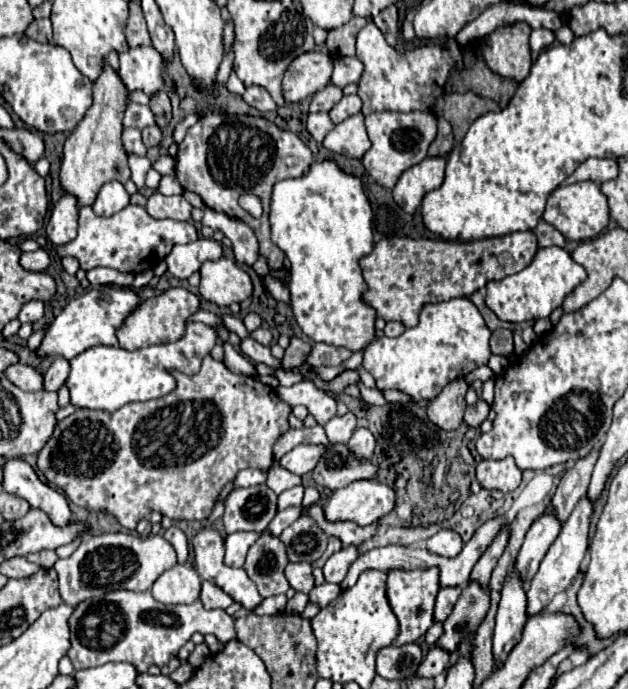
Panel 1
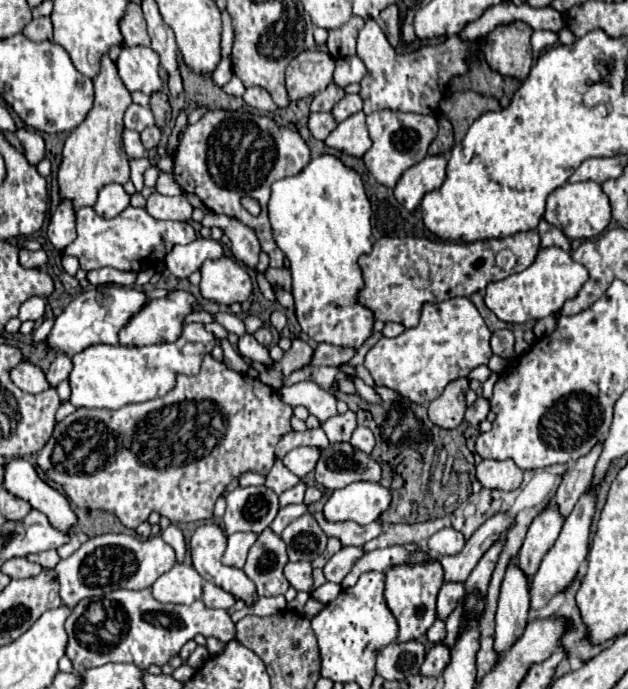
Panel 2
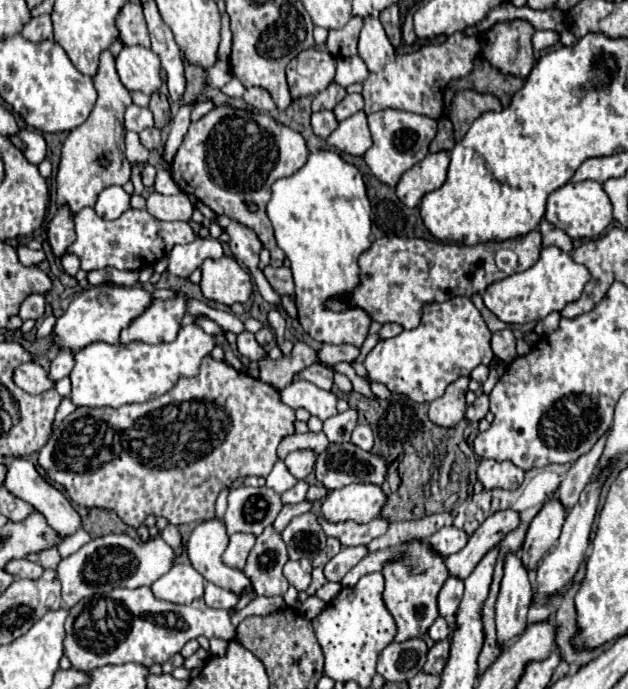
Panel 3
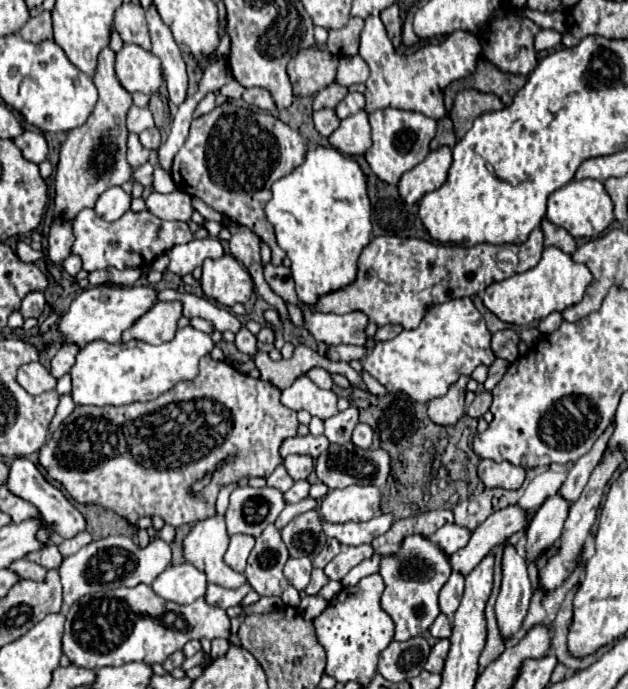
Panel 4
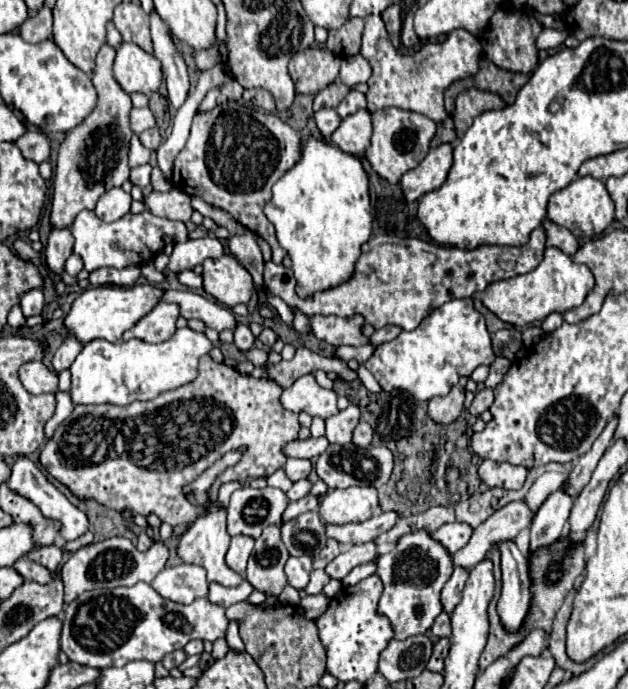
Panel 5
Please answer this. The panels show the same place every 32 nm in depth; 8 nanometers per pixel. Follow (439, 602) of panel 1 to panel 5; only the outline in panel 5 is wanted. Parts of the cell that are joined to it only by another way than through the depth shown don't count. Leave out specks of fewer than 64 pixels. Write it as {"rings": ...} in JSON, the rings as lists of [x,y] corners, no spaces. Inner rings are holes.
{"rings":[[[454,568],[454,574],[450,576],[450,580],[446,582],[444,590],[442,590],[442,604],[444,604],[444,612],[452,614],[452,610],[456,608],[456,604],[460,602],[462,596],[462,588],[468,580],[468,570],[466,568]]]}

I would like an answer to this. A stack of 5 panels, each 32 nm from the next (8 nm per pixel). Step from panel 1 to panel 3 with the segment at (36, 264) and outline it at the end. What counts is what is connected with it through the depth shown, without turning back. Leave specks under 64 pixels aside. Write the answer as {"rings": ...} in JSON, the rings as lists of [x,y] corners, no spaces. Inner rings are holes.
{"rings":[[[20,244],[18,246],[18,256],[20,256],[20,262],[24,266],[34,266],[34,264],[40,264],[44,260],[44,252],[36,252],[36,250],[30,250],[26,244]]]}

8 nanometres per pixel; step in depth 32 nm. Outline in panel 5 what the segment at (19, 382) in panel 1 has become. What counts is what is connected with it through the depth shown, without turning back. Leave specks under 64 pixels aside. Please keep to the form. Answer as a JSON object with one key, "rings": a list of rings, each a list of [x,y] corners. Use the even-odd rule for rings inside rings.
{"rings":[[[26,362],[20,368],[20,382],[30,394],[54,394],[58,392],[58,376],[42,362]]]}

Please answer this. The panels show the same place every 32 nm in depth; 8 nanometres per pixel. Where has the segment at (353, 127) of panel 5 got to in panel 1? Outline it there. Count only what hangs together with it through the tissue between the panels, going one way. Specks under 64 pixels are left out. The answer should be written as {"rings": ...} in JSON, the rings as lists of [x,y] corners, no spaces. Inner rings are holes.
{"rings":[[[364,114],[350,116],[348,120],[340,122],[322,142],[328,150],[344,154],[348,158],[362,158],[364,152],[370,148],[368,132],[364,128]]]}

